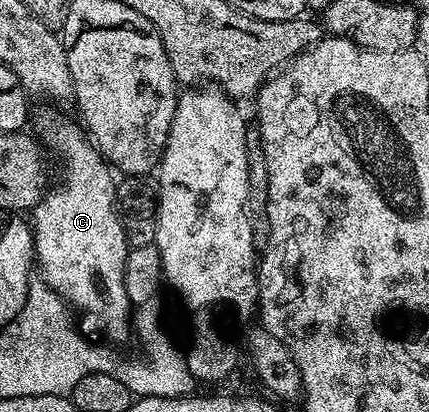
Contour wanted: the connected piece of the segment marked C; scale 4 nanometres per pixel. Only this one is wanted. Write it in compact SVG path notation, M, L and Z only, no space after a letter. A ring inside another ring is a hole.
M52 120L44 128L43 143L56 148L61 162L64 163L65 176L61 188L56 188L53 192L52 189L45 191L44 197L31 209L30 227L34 241L34 260L43 280L81 317L88 316L89 326L94 331L101 332L108 339L105 341L116 342L112 340L124 340L130 336L130 329L134 324L134 306L126 294L124 285L124 271L130 245L122 230L120 216L116 213L117 181L112 180L113 173L104 157L86 139L85 129L73 120Z

